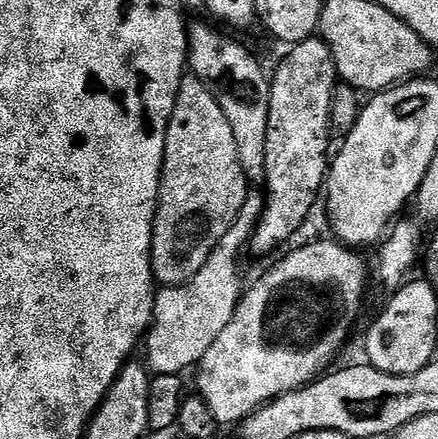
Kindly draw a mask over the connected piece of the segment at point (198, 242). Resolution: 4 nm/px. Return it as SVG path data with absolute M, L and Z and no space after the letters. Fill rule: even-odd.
M184 77L166 132L164 167L160 173L160 199L152 233L152 276L161 287L192 282L194 276L202 272L202 264L210 260L210 252L218 248L218 240L230 232L230 224L237 220L249 191L248 177L238 160L234 131L230 128L230 120L226 120L226 112L222 112L220 98L206 84L202 84L202 80Z

